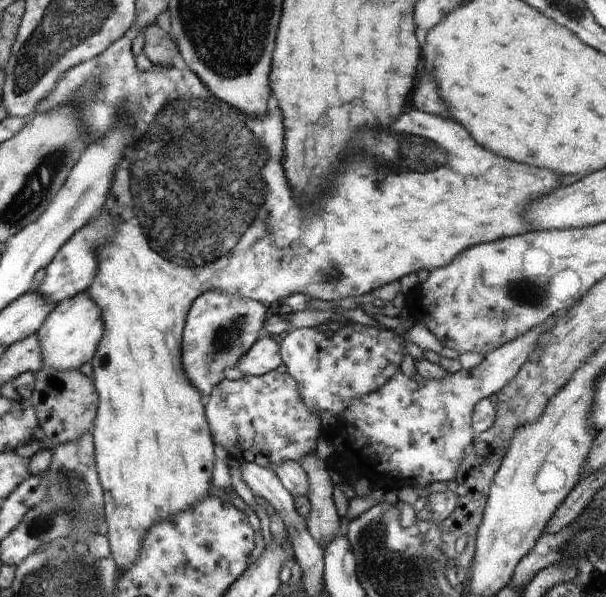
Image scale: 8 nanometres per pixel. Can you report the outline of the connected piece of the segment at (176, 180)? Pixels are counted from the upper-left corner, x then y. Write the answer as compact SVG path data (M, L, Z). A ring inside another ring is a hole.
M133 24L126 35L117 39L108 50L104 50L96 58L71 67L37 109L37 112L43 112L57 110L58 106L65 106L66 104L78 106L82 110L84 129L91 139L91 144L101 141L102 137L105 138L106 134L110 134L113 127L120 121L122 114L132 112L137 117L136 129L138 131L136 131L136 135L138 135L138 139L134 141L134 147L130 147L130 151L126 151L126 155L123 155L122 165L117 167L109 197L106 198L102 211L98 213L99 216L104 210L112 212L117 227L109 238L109 243L101 247L100 266L97 267L93 285L86 291L86 294L101 307L101 314L105 322L104 337L101 339L101 343L92 359L94 384L97 388L97 394L100 396L100 403L97 407L97 417L92 423L91 432L94 436L97 474L103 489L103 509L107 521L110 553L117 566L124 572L127 572L133 566L133 563L137 562L142 551L142 542L144 542L145 535L158 522L173 518L176 514L197 506L198 502L208 497L208 491L210 491L210 485L212 485L215 439L213 438L212 428L208 427L206 417L204 417L204 405L202 405L202 398L204 397L200 397L198 388L190 383L183 370L181 360L185 317L196 297L207 291L218 290L227 294L242 295L243 298L250 298L270 307L272 303L284 300L294 294L304 294L313 299L338 301L344 299L344 297L356 297L364 295L364 293L371 293L374 289L383 285L388 286L392 281L402 279L404 275L417 274L421 269L427 269L431 272L446 267L458 254L472 246L490 243L510 236L524 235L526 232L532 231L531 223L525 216L531 203L563 185L560 182L560 176L555 171L529 166L527 163L515 162L511 159L504 159L504 157L498 159L498 155L494 155L494 152L486 151L486 148L477 144L462 124L450 118L412 109L400 114L398 121L392 123L388 129L362 131L358 135L358 143L354 145L356 153L352 155L352 165L350 165L350 159L344 159L344 171L339 170L335 174L335 185L333 183L328 197L322 199L321 196L320 201L310 203L310 199L302 200L300 199L301 196L292 193L290 180L284 173L282 173L282 177L270 177L272 179L270 183L266 181L266 177L256 177L256 175L264 175L264 167L268 163L272 163L270 171L276 169L274 163L278 163L278 165L282 163L282 151L285 151L285 135L280 109L274 105L274 109L270 109L270 113L264 119L256 119L238 111L238 108L232 107L222 100L218 101L214 97L214 93L205 86L202 79L190 68L178 69L170 65L153 66L147 72L139 71L134 62L135 56L132 54L132 41L140 33L142 33L141 29ZM94 78L101 81L99 87L94 92L86 92L85 87L93 82Z

